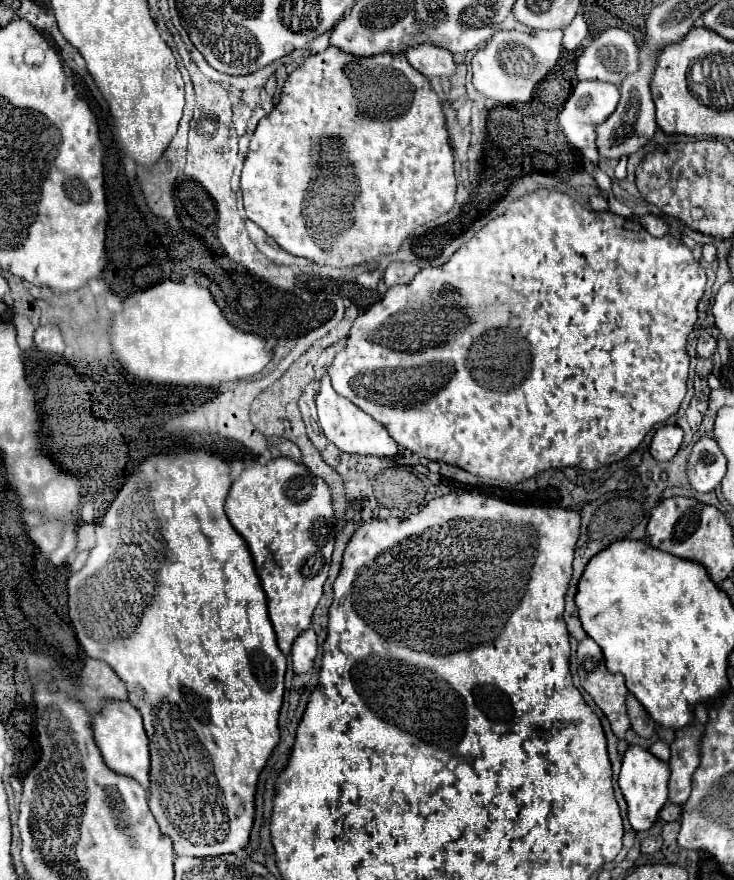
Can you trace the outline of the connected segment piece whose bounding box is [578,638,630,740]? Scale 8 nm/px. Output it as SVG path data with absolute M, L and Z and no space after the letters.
M586 638L578 644L578 676L580 676L582 688L592 696L596 706L610 720L612 732L622 740L626 736L628 728L630 728L630 718L628 718L628 712L626 712L626 694L628 694L628 690L626 690L624 678L618 678L618 676L608 672L606 664L604 664L604 656L600 652L600 646L592 638Z

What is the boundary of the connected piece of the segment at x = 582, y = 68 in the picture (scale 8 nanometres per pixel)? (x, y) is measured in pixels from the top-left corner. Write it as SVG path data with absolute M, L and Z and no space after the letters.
M604 30L598 38L594 38L576 60L576 76L578 80L604 80L620 84L628 74L638 70L638 46L634 38L624 30Z

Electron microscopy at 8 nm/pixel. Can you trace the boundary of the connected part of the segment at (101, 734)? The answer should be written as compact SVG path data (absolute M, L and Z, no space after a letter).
M106 702L106 708L102 710L100 716L92 720L94 728L94 738L96 744L104 756L104 762L118 774L136 778L146 790L150 786L150 748L148 748L148 738L146 730L142 726L142 716L130 702Z

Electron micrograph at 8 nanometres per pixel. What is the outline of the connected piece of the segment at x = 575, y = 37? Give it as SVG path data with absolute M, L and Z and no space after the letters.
M578 14L572 24L564 30L564 48L566 50L578 50L584 42L584 38L588 36L588 28L586 28L586 22L582 18L582 14Z

